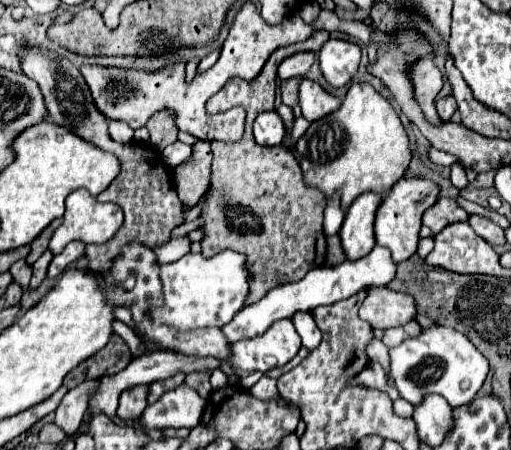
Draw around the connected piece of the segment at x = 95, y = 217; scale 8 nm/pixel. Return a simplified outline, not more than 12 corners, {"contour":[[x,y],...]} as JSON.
{"contour":[[85,189],[69,193],[49,249],[105,243],[121,227],[119,205]]}

